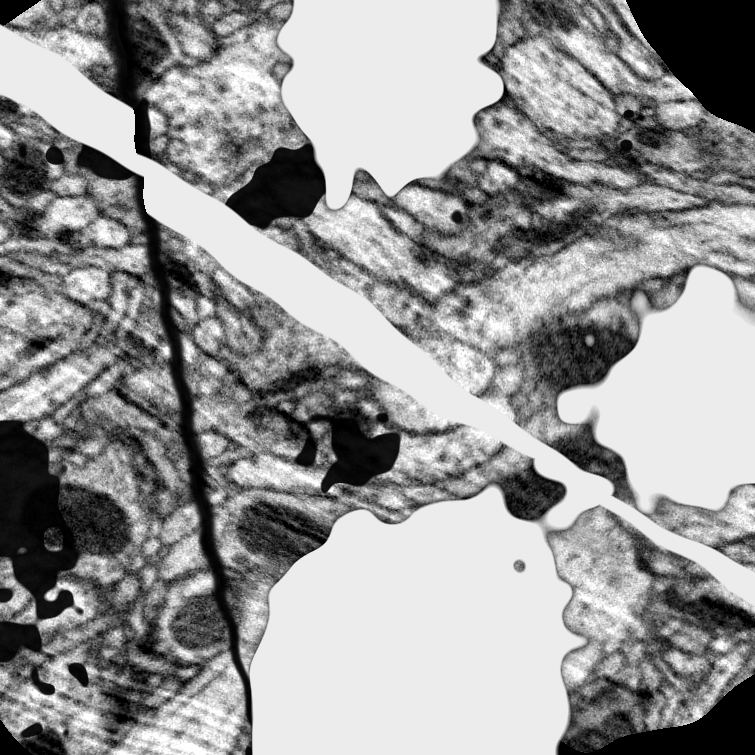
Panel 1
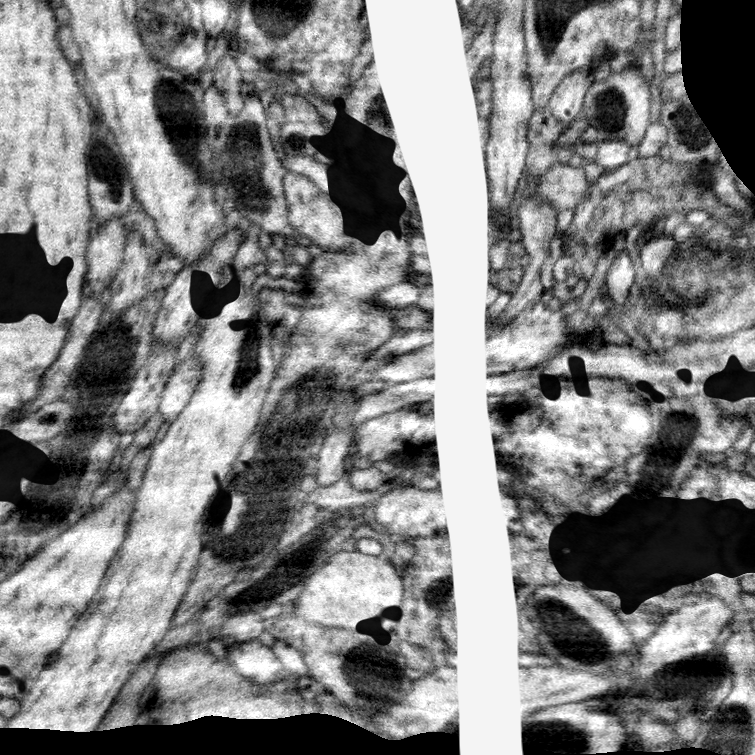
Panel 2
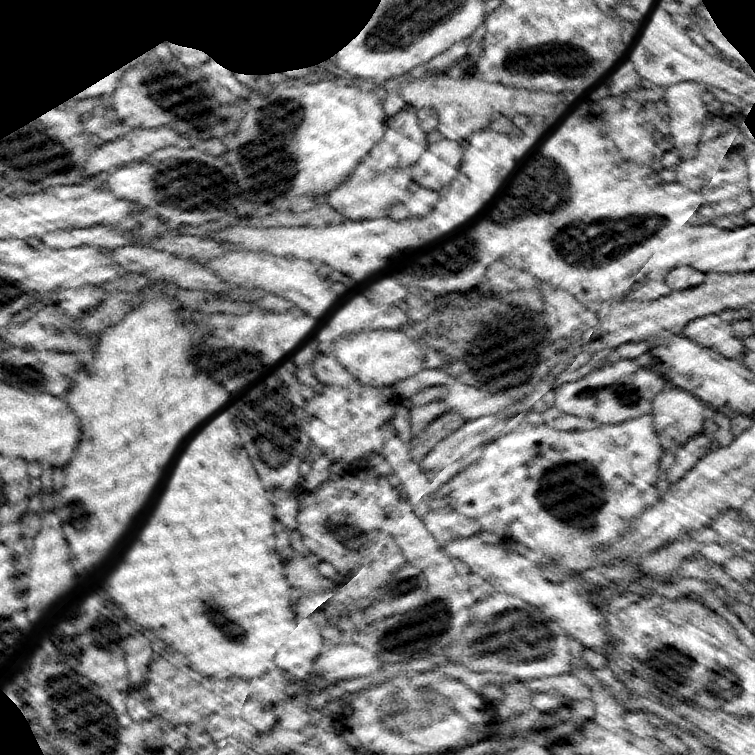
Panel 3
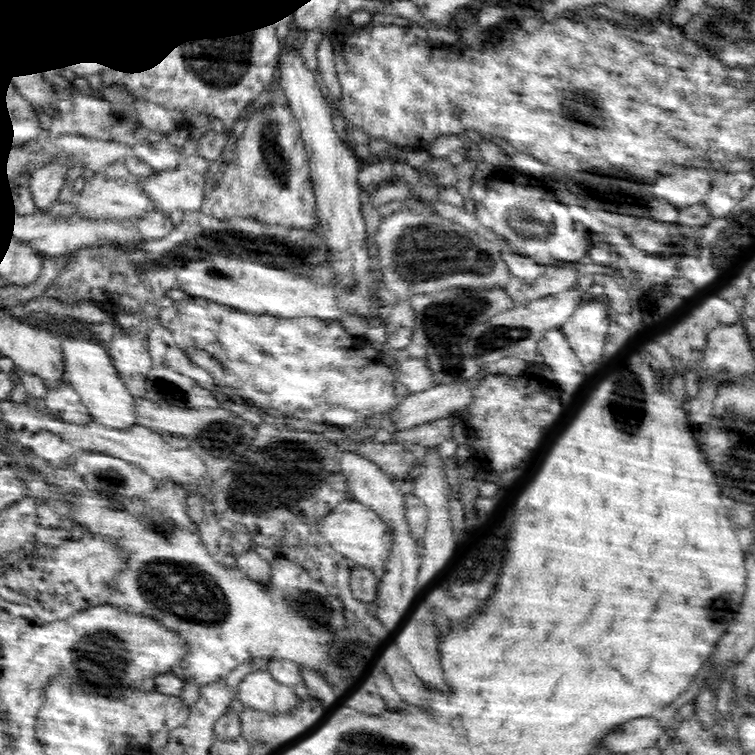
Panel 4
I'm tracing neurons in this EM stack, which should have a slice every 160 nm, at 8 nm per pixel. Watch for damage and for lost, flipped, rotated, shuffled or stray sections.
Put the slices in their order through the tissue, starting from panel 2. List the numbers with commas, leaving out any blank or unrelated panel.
2, 1, 3, 4

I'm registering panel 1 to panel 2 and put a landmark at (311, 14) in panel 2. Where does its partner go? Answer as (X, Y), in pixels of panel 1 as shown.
(89, 499)

